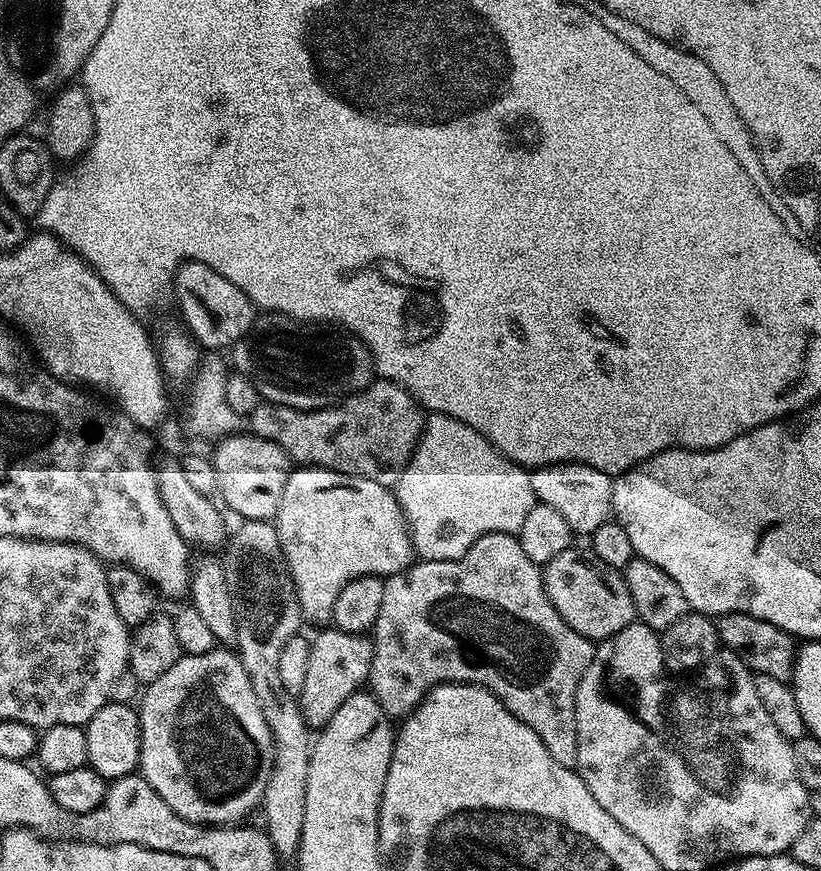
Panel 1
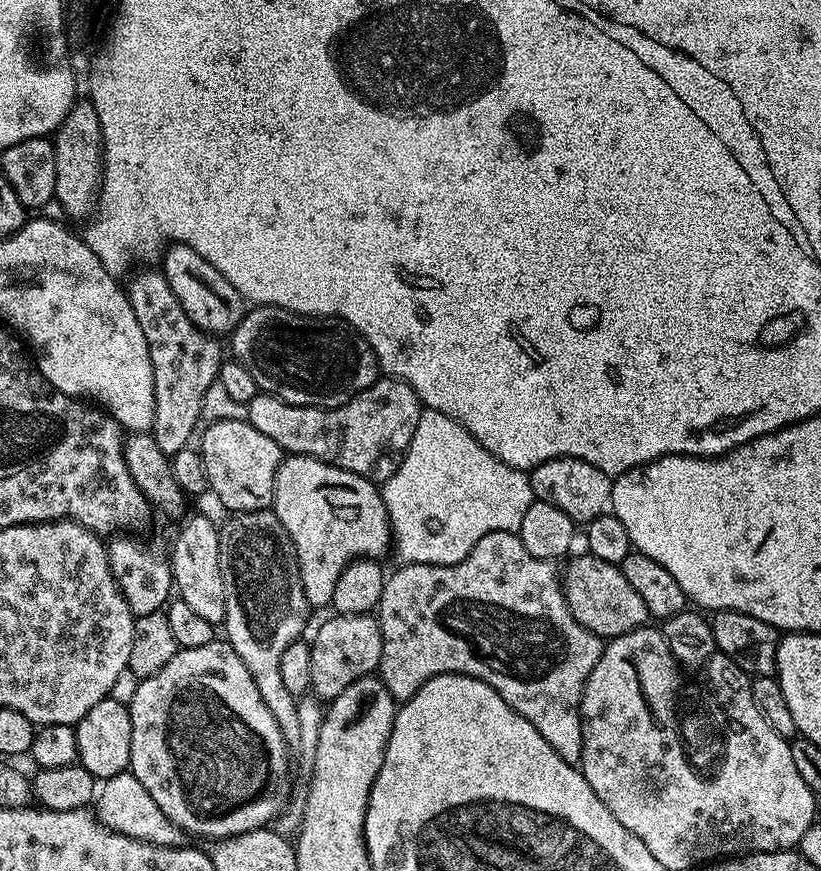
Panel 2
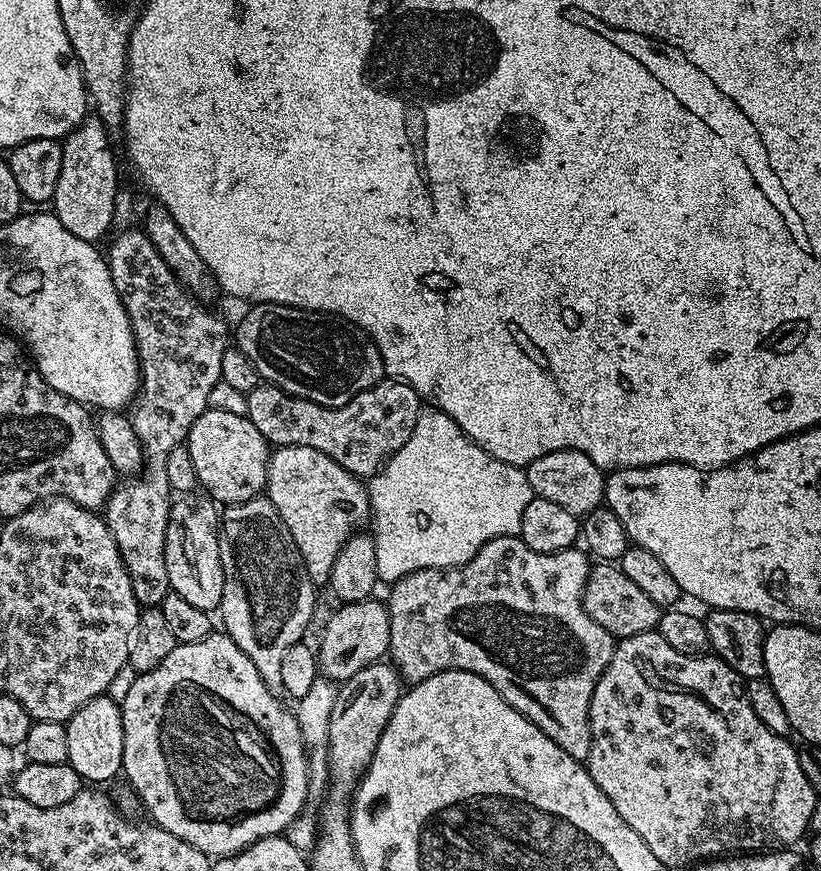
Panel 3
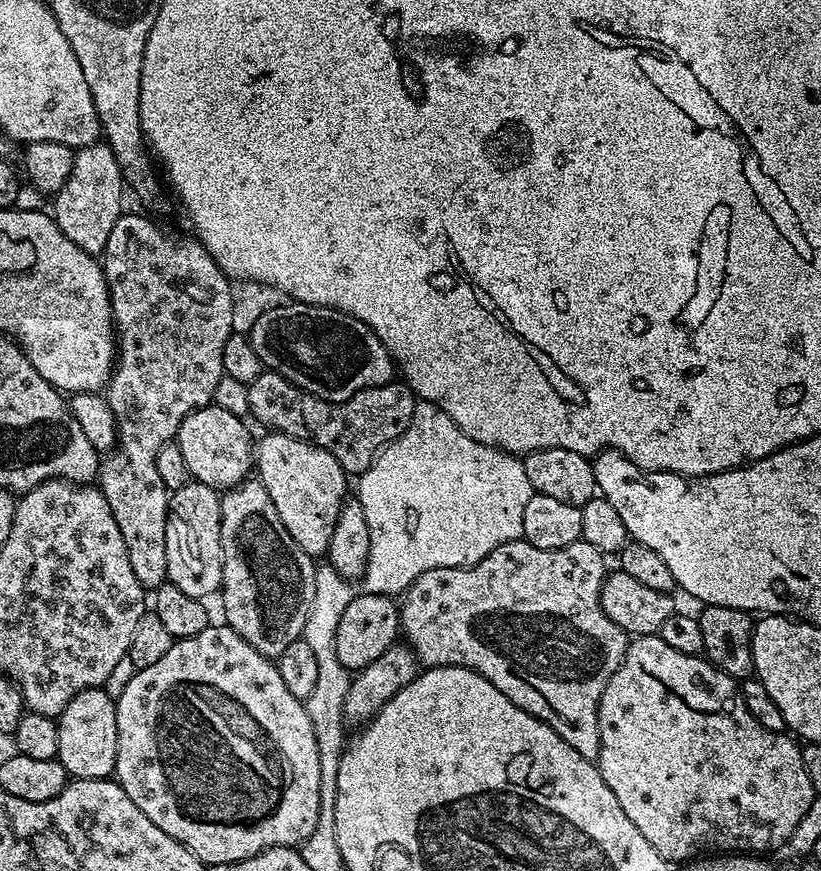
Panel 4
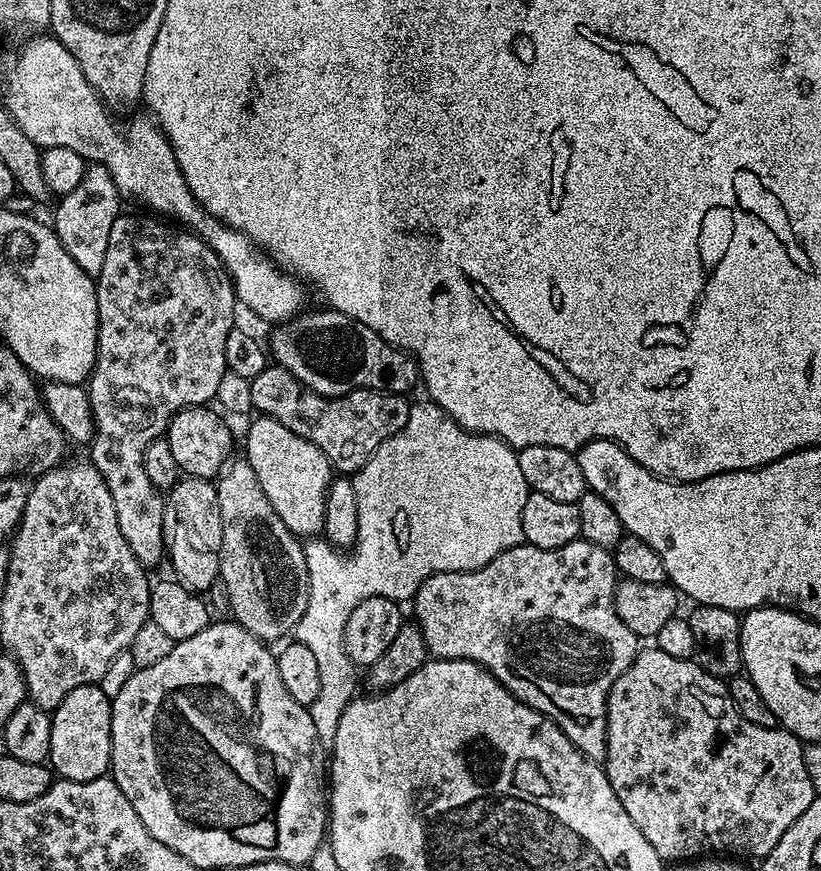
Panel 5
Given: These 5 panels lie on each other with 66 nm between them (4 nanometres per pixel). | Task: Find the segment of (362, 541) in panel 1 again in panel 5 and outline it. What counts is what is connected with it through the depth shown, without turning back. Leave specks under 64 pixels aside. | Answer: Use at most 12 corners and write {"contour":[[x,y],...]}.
{"contour":[[261,415],[244,440],[262,494],[293,536],[324,527],[332,463]]}

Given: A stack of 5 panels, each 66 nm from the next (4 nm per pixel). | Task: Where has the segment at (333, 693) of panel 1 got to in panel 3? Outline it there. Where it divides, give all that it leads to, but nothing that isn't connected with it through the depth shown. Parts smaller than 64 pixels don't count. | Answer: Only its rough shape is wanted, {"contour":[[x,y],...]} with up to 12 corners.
{"contour":[[340,604],[318,643],[320,670],[343,682],[383,661],[388,605]]}

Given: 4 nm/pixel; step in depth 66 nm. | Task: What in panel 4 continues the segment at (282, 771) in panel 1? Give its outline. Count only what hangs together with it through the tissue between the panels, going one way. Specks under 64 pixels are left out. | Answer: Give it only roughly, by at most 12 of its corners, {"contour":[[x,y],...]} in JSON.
{"contour":[[266,486],[220,497],[227,627],[275,658],[304,635],[317,565]]}

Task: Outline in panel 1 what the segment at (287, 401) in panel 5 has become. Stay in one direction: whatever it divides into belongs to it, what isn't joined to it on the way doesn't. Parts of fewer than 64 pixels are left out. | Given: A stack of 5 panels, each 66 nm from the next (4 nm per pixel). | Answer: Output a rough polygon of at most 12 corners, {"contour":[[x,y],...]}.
{"contour":[[407,388],[329,408],[261,402],[251,435],[289,461],[392,488],[424,434]]}

